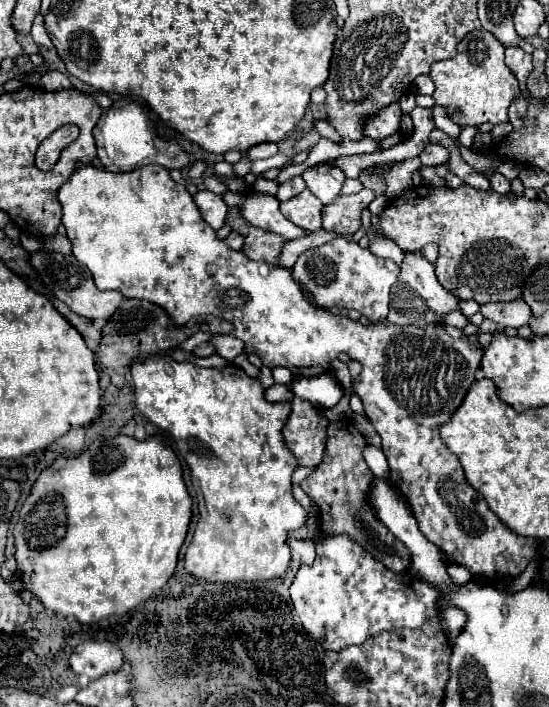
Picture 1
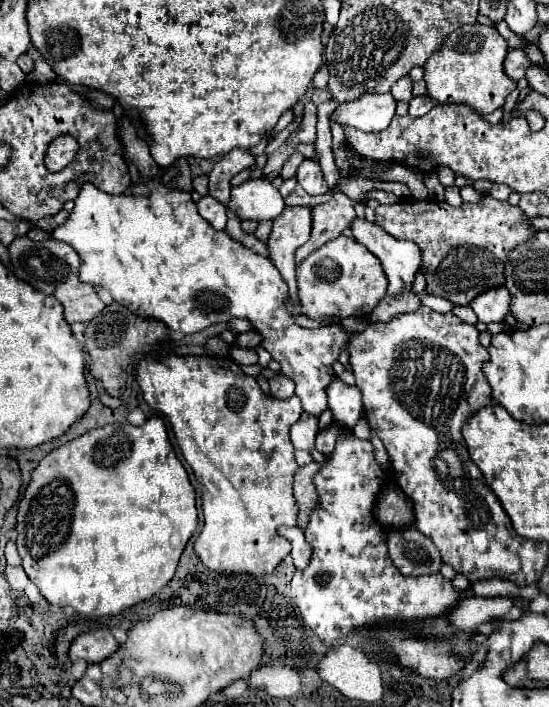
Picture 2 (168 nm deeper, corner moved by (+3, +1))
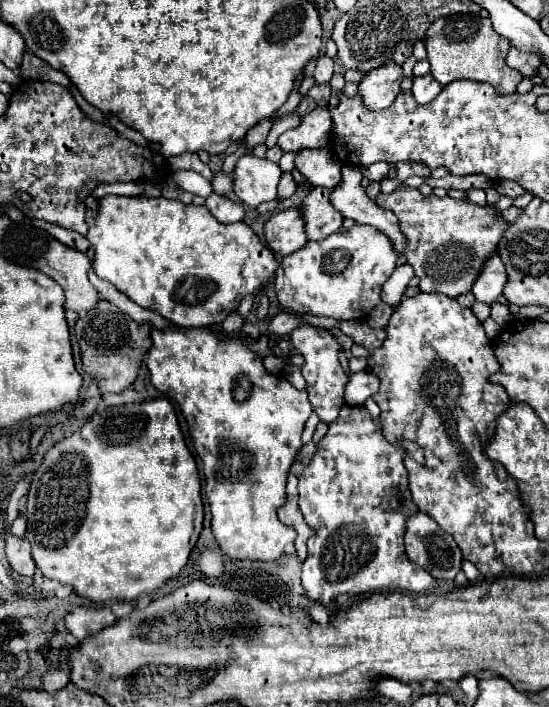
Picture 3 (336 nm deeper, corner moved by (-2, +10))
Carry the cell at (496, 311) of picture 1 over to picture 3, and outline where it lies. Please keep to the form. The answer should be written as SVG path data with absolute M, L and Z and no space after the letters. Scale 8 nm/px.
M493 251L491 257L485 261L485 265L481 267L475 283L473 283L473 295L477 301L483 303L495 303L497 297L503 293L503 285L507 283L507 273L505 273L505 265L499 259L499 253Z

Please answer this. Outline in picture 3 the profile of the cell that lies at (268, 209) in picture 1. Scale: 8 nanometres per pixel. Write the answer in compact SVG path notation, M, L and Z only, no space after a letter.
M247 153L235 165L233 191L245 205L257 207L277 197L277 183L281 173L283 171L277 163Z

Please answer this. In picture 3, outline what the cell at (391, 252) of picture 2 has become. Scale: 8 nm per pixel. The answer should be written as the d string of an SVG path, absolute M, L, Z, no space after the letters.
M343 167L343 183L337 185L331 191L331 205L343 215L353 219L361 225L373 225L381 233L385 233L397 247L397 251L403 253L403 239L399 233L399 223L395 213L381 209L377 203L373 203L363 185L361 185L361 169L355 167Z

